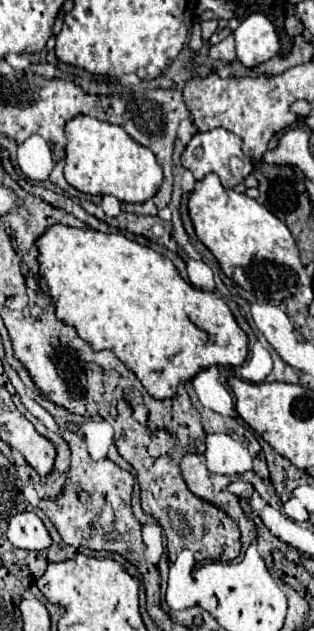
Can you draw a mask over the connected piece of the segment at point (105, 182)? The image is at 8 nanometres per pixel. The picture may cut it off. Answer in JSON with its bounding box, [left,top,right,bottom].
[65,115,163,203]

